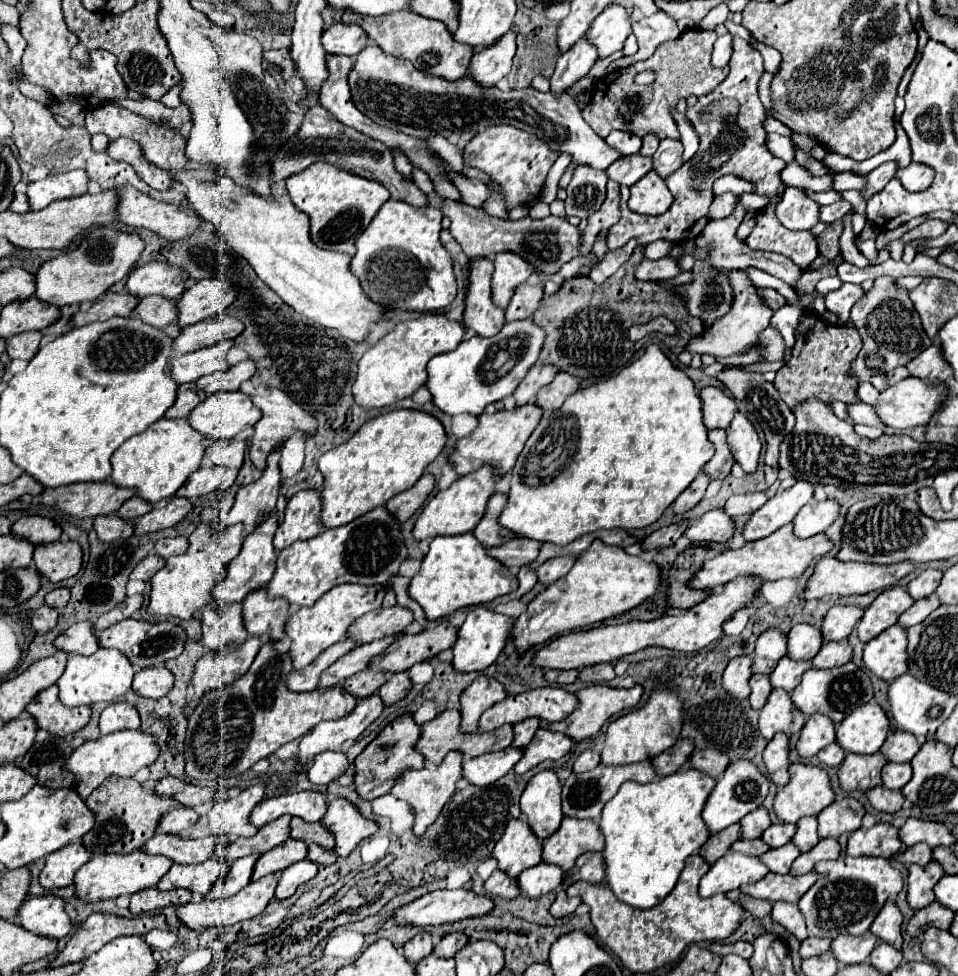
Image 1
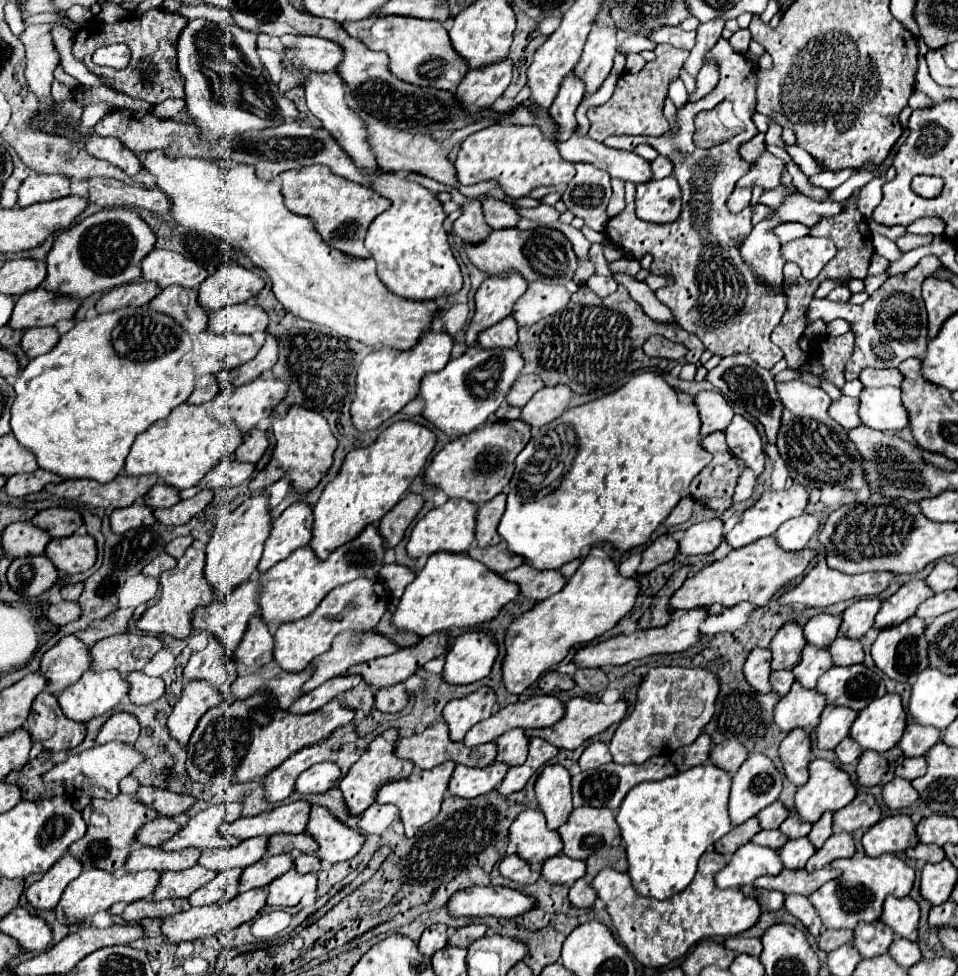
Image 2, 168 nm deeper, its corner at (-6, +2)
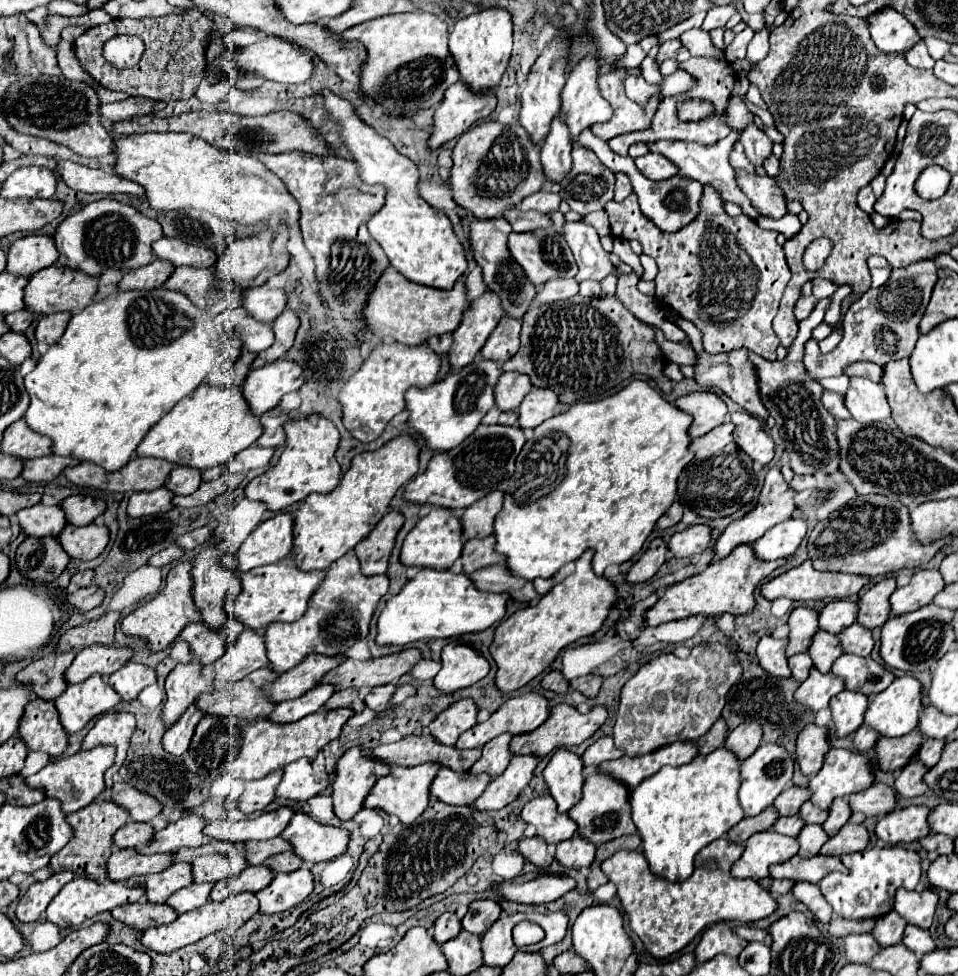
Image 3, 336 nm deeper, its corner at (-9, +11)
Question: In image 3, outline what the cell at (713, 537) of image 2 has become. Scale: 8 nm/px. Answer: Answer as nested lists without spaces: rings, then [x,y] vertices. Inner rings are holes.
[[[696,524],[696,526],[688,526],[680,532],[676,532],[668,546],[672,550],[672,554],[676,558],[686,558],[686,556],[694,556],[694,554],[702,554],[708,544],[710,544],[710,534],[712,528],[706,524]]]

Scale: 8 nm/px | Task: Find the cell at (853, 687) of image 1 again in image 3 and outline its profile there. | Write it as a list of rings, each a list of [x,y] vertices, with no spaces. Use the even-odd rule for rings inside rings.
[[[842,654],[832,664],[832,674],[842,678],[848,690],[874,696],[892,684],[894,676],[888,668],[874,662],[870,656],[858,658],[854,654]]]

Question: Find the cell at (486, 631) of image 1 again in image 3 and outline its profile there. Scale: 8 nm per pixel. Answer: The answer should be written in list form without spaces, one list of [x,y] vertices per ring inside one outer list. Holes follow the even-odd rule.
[[[450,642],[442,650],[442,670],[434,678],[440,692],[456,692],[472,686],[490,672],[488,660],[470,644]]]

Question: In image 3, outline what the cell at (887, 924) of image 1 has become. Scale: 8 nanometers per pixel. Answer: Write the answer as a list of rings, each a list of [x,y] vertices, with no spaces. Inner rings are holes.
[[[898,888],[894,910],[908,922],[918,928],[930,928],[936,912],[938,896],[934,890],[906,890]]]

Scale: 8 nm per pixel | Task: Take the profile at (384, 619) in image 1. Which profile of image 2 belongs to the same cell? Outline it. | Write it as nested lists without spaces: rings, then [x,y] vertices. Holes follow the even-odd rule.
[[[345,631],[341,633],[341,637],[333,641],[333,647],[329,649],[329,653],[323,653],[321,657],[317,657],[317,661],[313,661],[311,665],[313,675],[309,677],[301,693],[309,693],[319,685],[323,685],[325,681],[343,675],[351,665],[359,665],[383,655],[391,655],[395,651],[397,651],[397,645],[393,645],[393,641],[381,635],[375,635],[371,631],[367,633]]]

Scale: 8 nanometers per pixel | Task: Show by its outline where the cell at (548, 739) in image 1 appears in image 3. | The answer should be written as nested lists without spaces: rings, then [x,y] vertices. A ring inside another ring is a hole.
[[[532,754],[514,756],[510,766],[498,778],[494,778],[484,790],[484,794],[474,802],[474,808],[496,810],[496,808],[504,808],[506,804],[510,804],[528,786],[538,762],[540,758]]]

